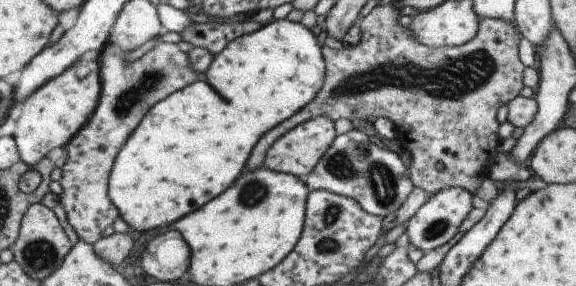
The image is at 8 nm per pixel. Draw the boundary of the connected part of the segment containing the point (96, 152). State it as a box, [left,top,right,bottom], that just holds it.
[59,42,205,245]

